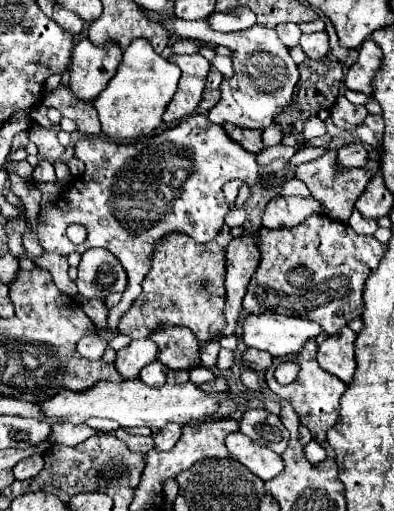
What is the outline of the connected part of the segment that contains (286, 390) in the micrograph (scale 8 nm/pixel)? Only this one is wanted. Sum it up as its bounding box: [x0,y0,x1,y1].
[266,339,346,443]

